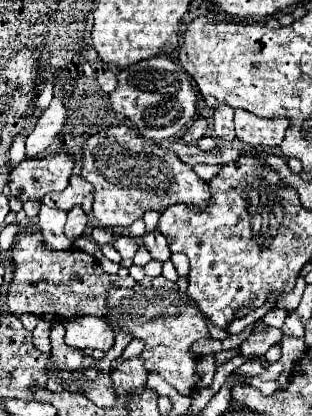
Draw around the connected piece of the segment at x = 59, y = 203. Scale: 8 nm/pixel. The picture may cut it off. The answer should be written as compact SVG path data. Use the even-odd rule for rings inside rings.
M76 173L70 179L70 187L66 187L60 193L44 195L42 203L46 203L52 209L62 209L62 211L70 211L72 207L81 205L82 209L89 214L93 204L93 186Z

